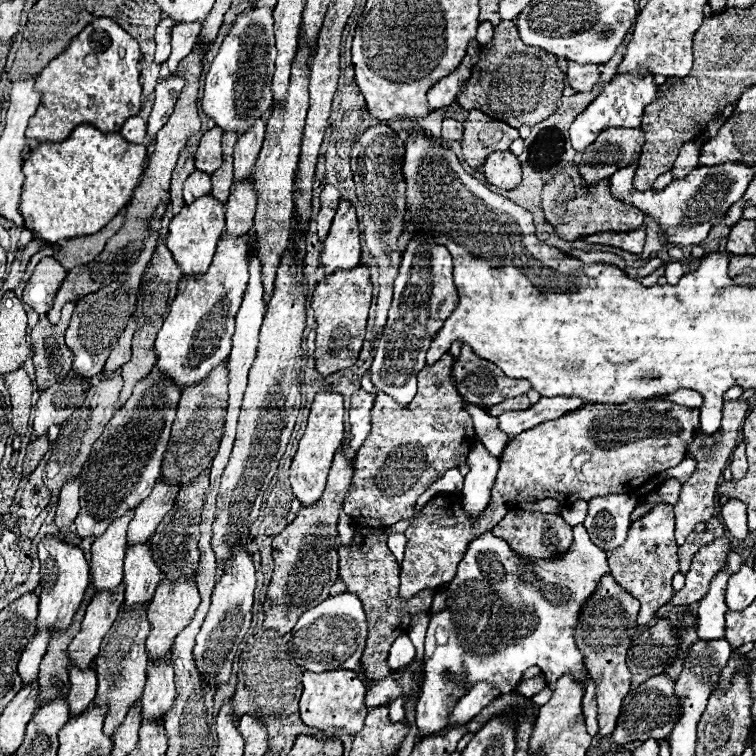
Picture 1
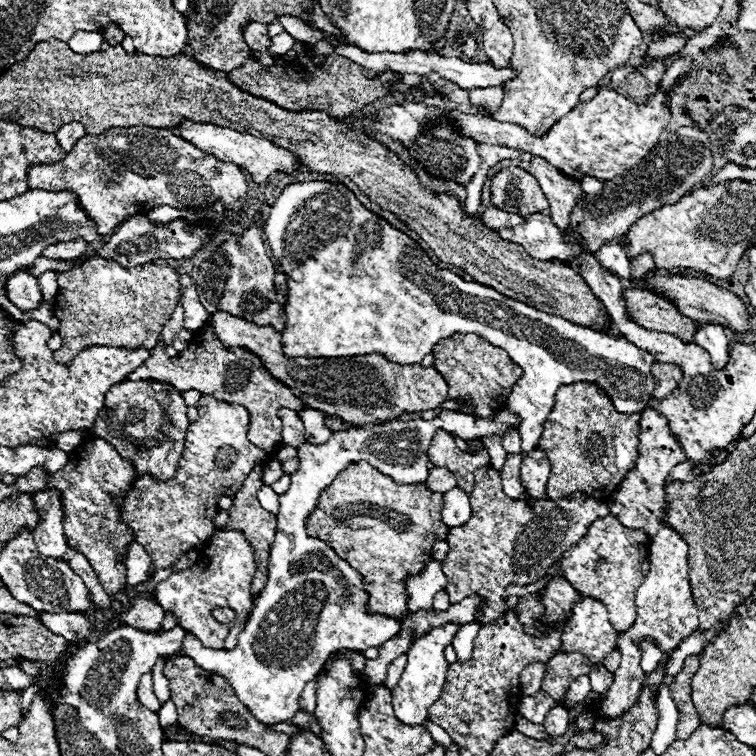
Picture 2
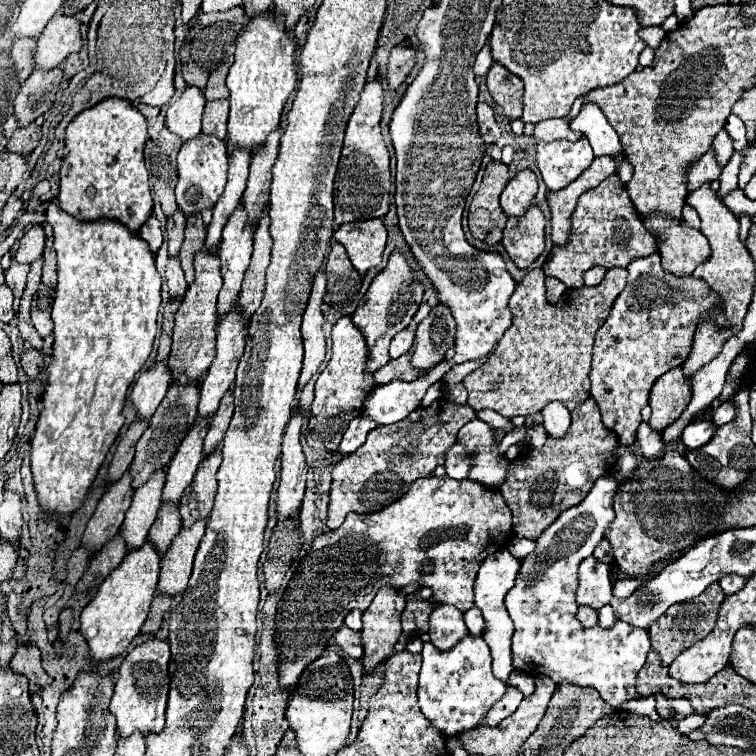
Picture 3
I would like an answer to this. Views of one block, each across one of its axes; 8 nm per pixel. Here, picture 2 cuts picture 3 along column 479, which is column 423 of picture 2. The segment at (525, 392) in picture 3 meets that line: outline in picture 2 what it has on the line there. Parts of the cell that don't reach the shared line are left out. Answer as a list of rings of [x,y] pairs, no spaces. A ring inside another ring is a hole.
[[[226,312],[210,314],[210,320],[214,322],[214,330],[224,344],[246,346],[256,352],[264,366],[280,382],[290,386],[294,396],[298,396],[306,406],[338,416],[352,424],[392,420],[392,416],[398,418],[402,414],[430,410],[448,400],[448,384],[432,366],[400,366],[382,360],[382,356],[376,354],[352,358],[288,358],[282,352],[280,332],[276,332],[272,326],[256,326]]]

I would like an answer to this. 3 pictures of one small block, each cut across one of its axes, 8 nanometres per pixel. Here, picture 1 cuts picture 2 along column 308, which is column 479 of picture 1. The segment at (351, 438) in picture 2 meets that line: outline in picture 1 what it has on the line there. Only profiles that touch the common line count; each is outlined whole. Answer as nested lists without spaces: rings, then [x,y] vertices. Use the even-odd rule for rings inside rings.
[[[474,444],[466,456],[470,472],[464,476],[462,504],[470,516],[480,516],[490,502],[490,490],[498,472],[498,458],[492,456],[482,444]],[[578,524],[578,526],[574,528],[574,542],[572,542],[572,546],[570,546],[562,556],[558,556],[558,558],[554,558],[554,560],[534,560],[534,564],[530,564],[526,558],[518,556],[504,540],[492,536],[492,532],[486,532],[486,534],[478,536],[476,540],[472,540],[472,542],[468,544],[468,550],[466,550],[462,562],[458,564],[456,578],[454,578],[454,580],[448,584],[448,588],[446,588],[446,594],[448,594],[448,598],[446,598],[446,608],[430,618],[430,626],[428,626],[428,632],[426,632],[426,648],[424,648],[424,668],[422,668],[424,674],[426,674],[426,678],[424,678],[424,684],[422,684],[422,690],[420,690],[420,698],[418,698],[418,706],[416,706],[416,726],[418,726],[418,734],[416,734],[416,736],[422,738],[422,736],[428,736],[428,734],[434,734],[434,732],[442,730],[442,728],[446,726],[446,720],[448,720],[450,712],[452,712],[454,706],[458,704],[458,700],[460,700],[460,698],[466,694],[466,690],[472,688],[476,682],[496,684],[502,694],[508,694],[508,692],[512,692],[512,690],[518,686],[518,682],[522,680],[524,670],[530,668],[530,666],[538,666],[538,668],[542,670],[542,676],[548,680],[548,686],[550,686],[550,688],[556,688],[556,680],[558,680],[564,672],[576,672],[576,674],[580,676],[580,674],[582,674],[582,652],[578,650],[578,646],[576,646],[576,642],[574,642],[574,628],[576,628],[576,624],[578,624],[580,608],[592,598],[592,594],[594,594],[596,588],[598,588],[600,578],[606,576],[608,572],[610,572],[610,568],[608,568],[608,562],[606,562],[606,552],[604,552],[602,548],[598,548],[596,544],[592,544],[592,540],[588,538],[586,528],[584,528],[582,524]],[[446,670],[452,672],[452,674],[460,674],[462,670],[468,670],[468,672],[466,672],[466,684],[460,686],[460,684],[448,682],[448,680],[446,680],[446,674],[444,674]]]

